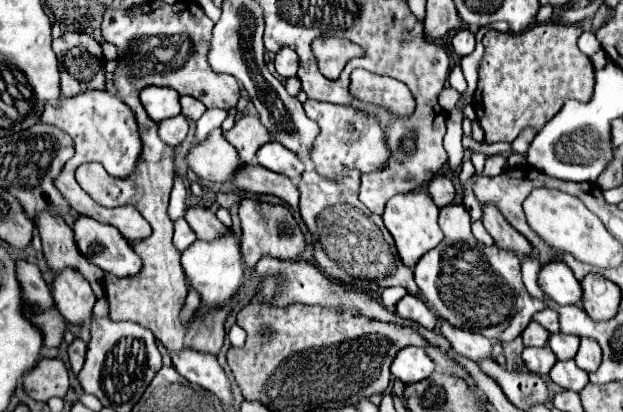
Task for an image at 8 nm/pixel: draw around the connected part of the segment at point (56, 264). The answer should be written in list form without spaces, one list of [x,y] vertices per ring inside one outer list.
[[[40,212],[36,216],[36,228],[40,232],[44,258],[48,262],[48,268],[52,270],[52,274],[62,272],[64,268],[78,270],[90,282],[94,294],[98,298],[102,298],[104,296],[104,284],[102,284],[104,272],[100,268],[96,268],[94,264],[90,264],[80,254],[80,250],[76,248],[76,242],[74,242],[72,228],[60,216],[52,216],[48,212]]]

